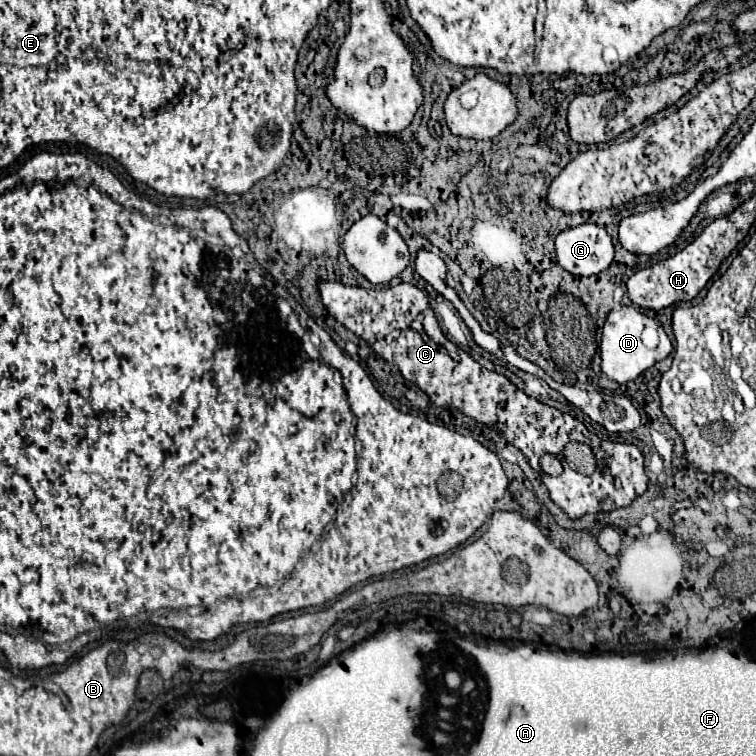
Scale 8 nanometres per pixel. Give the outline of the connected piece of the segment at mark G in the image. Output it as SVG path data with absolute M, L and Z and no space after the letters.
M595 223L561 231L555 251L557 263L573 275L597 275L611 265L615 255L611 237Z

